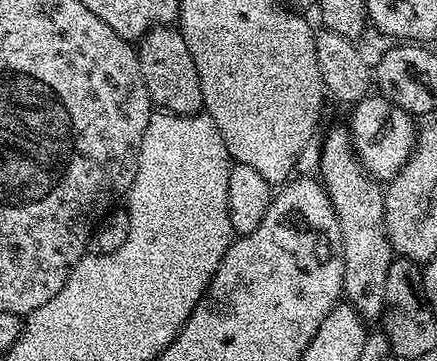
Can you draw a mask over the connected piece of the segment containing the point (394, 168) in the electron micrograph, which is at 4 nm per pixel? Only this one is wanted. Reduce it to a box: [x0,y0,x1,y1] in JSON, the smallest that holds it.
[346,94,418,182]

